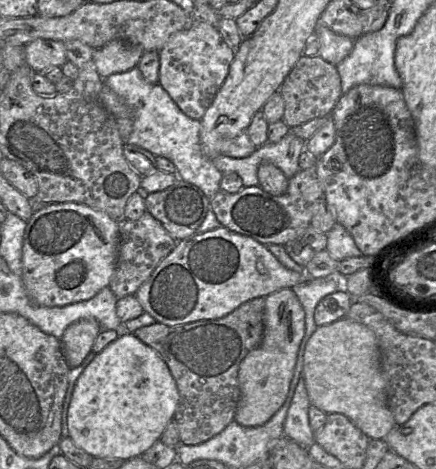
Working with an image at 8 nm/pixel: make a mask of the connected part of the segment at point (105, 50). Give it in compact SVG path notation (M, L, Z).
M112 40L101 48L93 49L92 61L98 74L105 79L138 66L143 52L141 46Z

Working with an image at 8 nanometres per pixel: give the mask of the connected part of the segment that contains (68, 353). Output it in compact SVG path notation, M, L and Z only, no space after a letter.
M93 318L71 323L60 338L62 351L70 369L78 367L92 351L101 332L99 323Z

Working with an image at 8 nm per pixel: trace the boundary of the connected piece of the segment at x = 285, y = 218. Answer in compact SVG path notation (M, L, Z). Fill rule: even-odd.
M300 169L294 176L289 178L287 191L282 195L272 195L264 191L260 185L243 186L242 189L236 193L219 190L210 200L210 208L215 213L221 225L231 231L250 236L265 245L285 245L311 226L311 220L319 205L319 199L323 199L323 197L323 185L315 170Z

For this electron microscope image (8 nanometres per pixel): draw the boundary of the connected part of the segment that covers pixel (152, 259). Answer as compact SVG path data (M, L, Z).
M149 212L137 220L125 220L118 223L118 253L115 271L109 288L117 298L133 295L148 280L158 264L173 250L177 244L160 221Z

